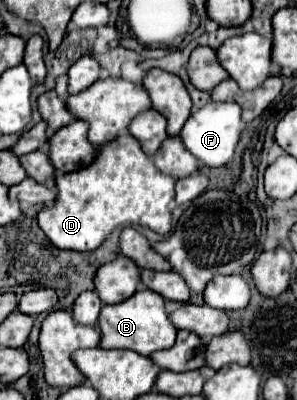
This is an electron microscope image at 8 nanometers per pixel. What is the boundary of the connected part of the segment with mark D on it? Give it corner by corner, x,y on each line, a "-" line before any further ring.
119,135
111,145
99,149
93,165
57,179
57,201
53,207
41,209
37,221
55,247
71,251
95,251
121,225
143,225
167,235
175,207
175,183
175,177
155,167
133,135

